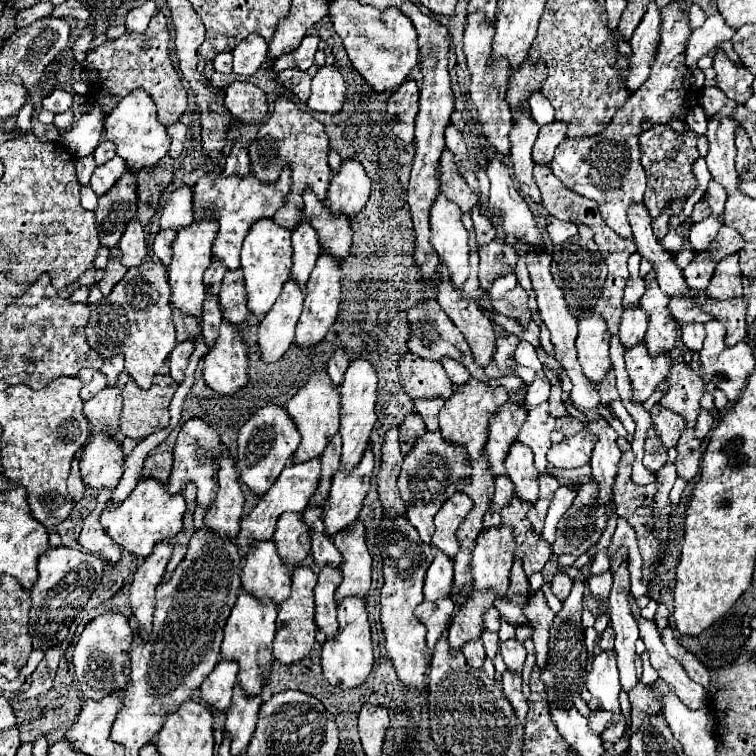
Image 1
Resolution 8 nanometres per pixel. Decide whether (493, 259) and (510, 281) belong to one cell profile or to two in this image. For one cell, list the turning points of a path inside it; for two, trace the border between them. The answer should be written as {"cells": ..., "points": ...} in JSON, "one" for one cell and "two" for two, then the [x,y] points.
{"cells":"two","points":[[487,296],[490,292],[490,287],[492,287],[496,279],[499,279],[500,277],[507,275],[508,273],[514,272]]}

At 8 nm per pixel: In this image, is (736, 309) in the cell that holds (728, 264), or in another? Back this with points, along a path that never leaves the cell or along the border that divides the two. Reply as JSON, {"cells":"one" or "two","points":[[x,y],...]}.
{"cells":"two","points":[[706,297],[710,296],[714,299],[726,300],[733,299],[734,297],[743,296]]}

